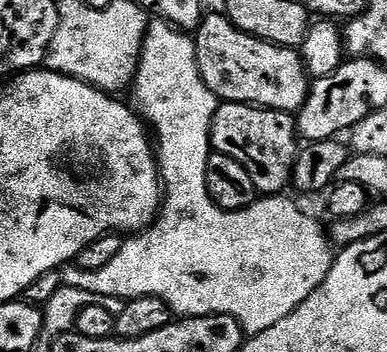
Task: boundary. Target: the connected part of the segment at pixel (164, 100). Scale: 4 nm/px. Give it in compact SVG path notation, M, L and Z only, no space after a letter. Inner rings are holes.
M153 19L149 23L148 34L144 38L144 50L140 53L140 65L136 71L134 81L135 92L137 104L135 104L135 107L138 109L139 115L150 125L150 132L154 137L156 162L160 170L161 181L163 181L162 207L156 219L152 221L152 226L144 229L139 234L133 235L131 238L125 239L122 250L118 250L117 256L108 265L102 266L102 270L83 272L75 266L65 267L62 272L63 287L86 290L95 296L106 296L109 298L115 298L117 296L120 302L127 302L139 296L157 296L158 298L162 298L162 302L169 304L173 313L180 318L190 316L232 316L240 323L245 333L255 334L262 330L270 330L270 326L274 326L274 322L282 322L282 318L286 318L286 314L290 314L302 302L306 302L306 298L310 298L310 294L314 294L314 290L318 290L318 286L324 281L328 271L331 270L334 259L334 248L330 243L329 237L326 235L325 229L323 232L320 229L318 221L311 220L294 201L283 200L285 197L280 194L257 199L255 204L251 204L250 207L243 208L237 212L222 210L212 201L208 193L208 187L206 186L206 170L208 169L208 158L214 151L210 137L212 135L212 120L216 117L218 98L208 89L206 82L202 78L202 74L198 70L196 41L187 31L173 28L165 20Z

